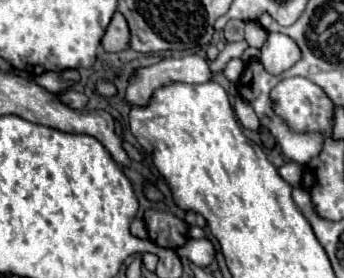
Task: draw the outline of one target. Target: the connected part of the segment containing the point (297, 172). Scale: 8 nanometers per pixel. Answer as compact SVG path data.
M285 162L285 164L279 168L279 174L281 174L291 186L301 186L301 170L303 170L301 164L297 164L297 162Z

